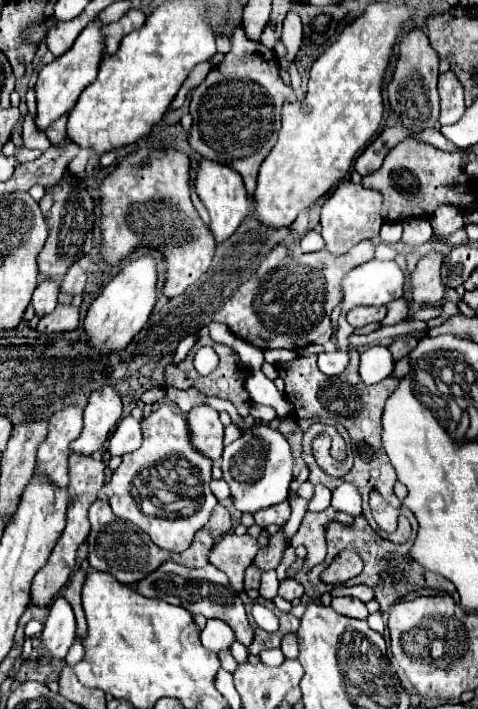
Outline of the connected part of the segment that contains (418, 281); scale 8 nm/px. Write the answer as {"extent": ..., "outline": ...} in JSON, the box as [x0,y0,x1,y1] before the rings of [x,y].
{"extent":[412,252,446,306],"outline":[[[430,252],[424,256],[416,270],[412,272],[412,290],[414,290],[414,302],[418,306],[436,304],[442,302],[446,296],[446,286],[440,282],[440,264],[442,264],[440,252]]]}

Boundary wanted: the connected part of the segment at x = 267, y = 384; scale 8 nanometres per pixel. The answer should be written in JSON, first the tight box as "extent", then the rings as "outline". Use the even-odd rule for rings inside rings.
{"extent":[246,370,284,406],"outline":[[[262,370],[252,372],[246,380],[246,390],[252,398],[254,404],[270,404],[276,406],[276,402],[284,402],[284,396],[280,396],[280,392],[276,390],[274,382],[268,380]]]}

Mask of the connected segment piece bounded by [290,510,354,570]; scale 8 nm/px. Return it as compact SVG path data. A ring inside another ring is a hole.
M308 512L300 524L300 530L292 536L290 546L306 546L308 554L304 558L304 570L314 568L316 564L322 564L326 558L326 524L328 522L340 522L340 524L352 524L354 518L346 512L340 512L338 516L322 512Z

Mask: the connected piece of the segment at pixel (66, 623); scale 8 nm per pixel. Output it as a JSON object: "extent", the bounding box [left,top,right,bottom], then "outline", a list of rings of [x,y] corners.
{"extent":[42,596,76,660],"outline":[[[56,596],[50,604],[50,614],[42,630],[42,646],[46,656],[52,660],[64,660],[74,644],[74,632],[76,622],[72,606],[64,600],[64,596]]]}

